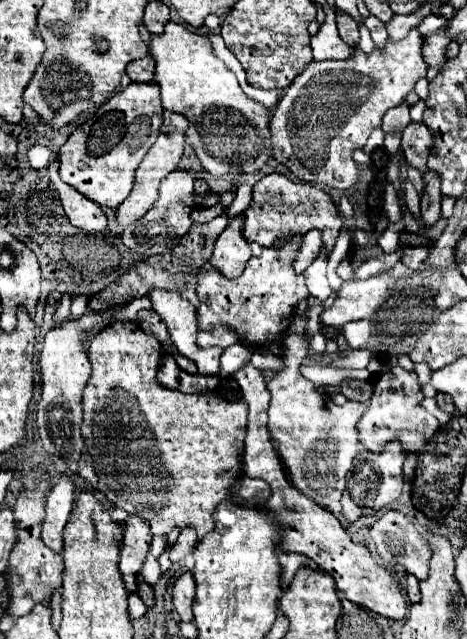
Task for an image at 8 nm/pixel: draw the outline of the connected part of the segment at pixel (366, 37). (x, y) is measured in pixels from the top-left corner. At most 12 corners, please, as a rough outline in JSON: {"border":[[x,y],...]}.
{"border":[[358,23],[360,40],[357,47],[368,54],[374,49],[370,32]]}

